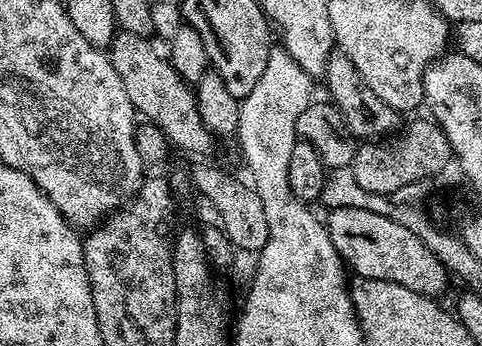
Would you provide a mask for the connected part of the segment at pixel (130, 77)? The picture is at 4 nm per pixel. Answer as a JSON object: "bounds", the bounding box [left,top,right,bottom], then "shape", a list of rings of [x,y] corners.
{"bounds":[108,30,216,157],"shape":[[[119,30],[111,41],[108,54],[116,73],[120,73],[120,81],[124,81],[124,89],[128,93],[128,101],[132,101],[135,112],[155,123],[167,137],[182,151],[191,151],[194,157],[202,157],[216,143],[215,136],[204,125],[198,112],[198,96],[191,84],[185,83],[170,64],[169,58],[162,55],[150,44],[151,40],[144,35]]]}

